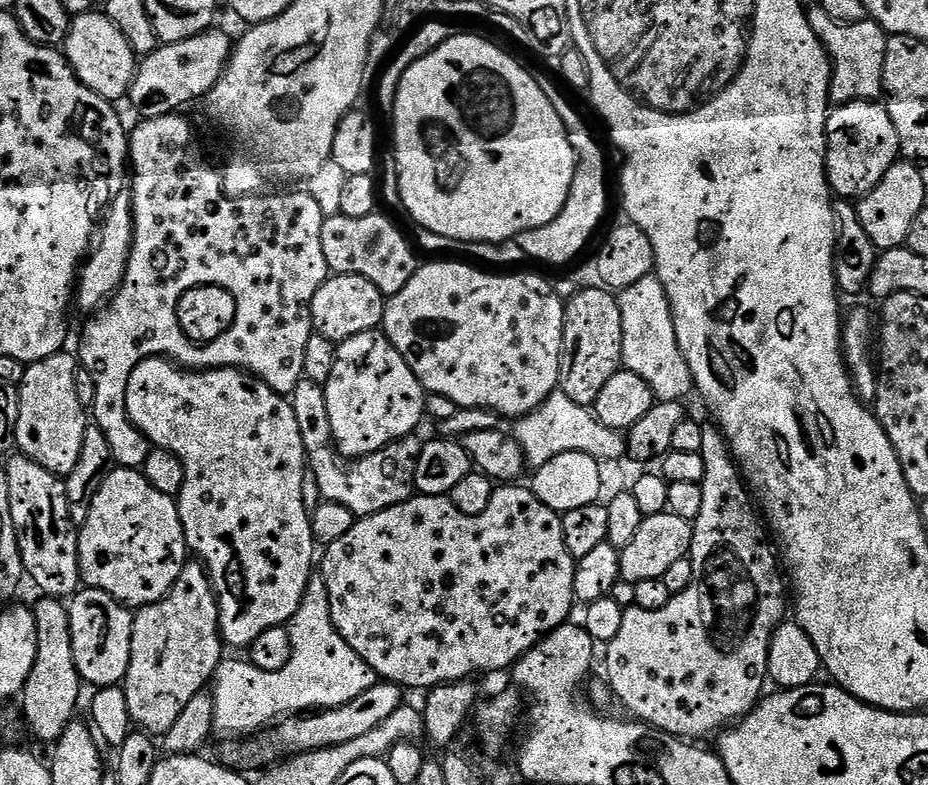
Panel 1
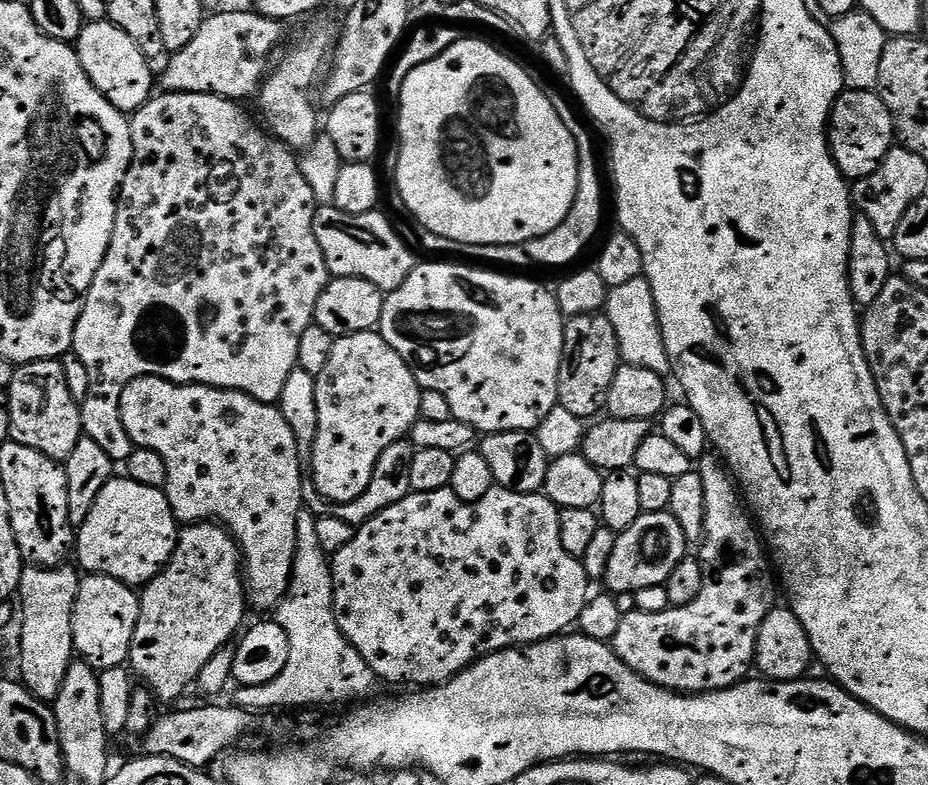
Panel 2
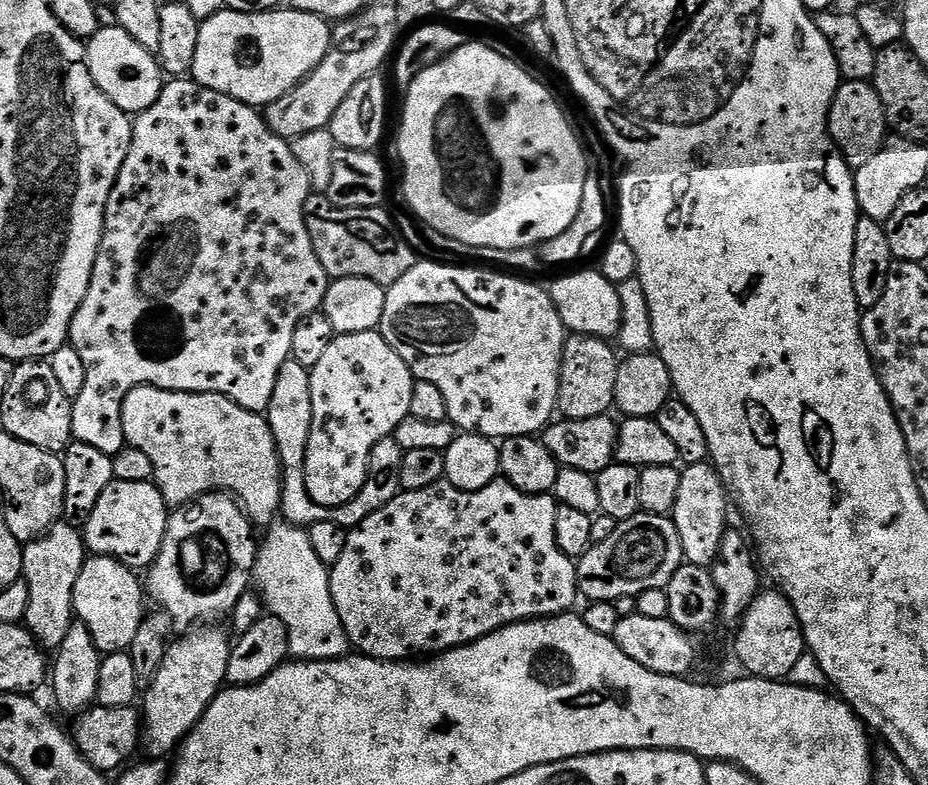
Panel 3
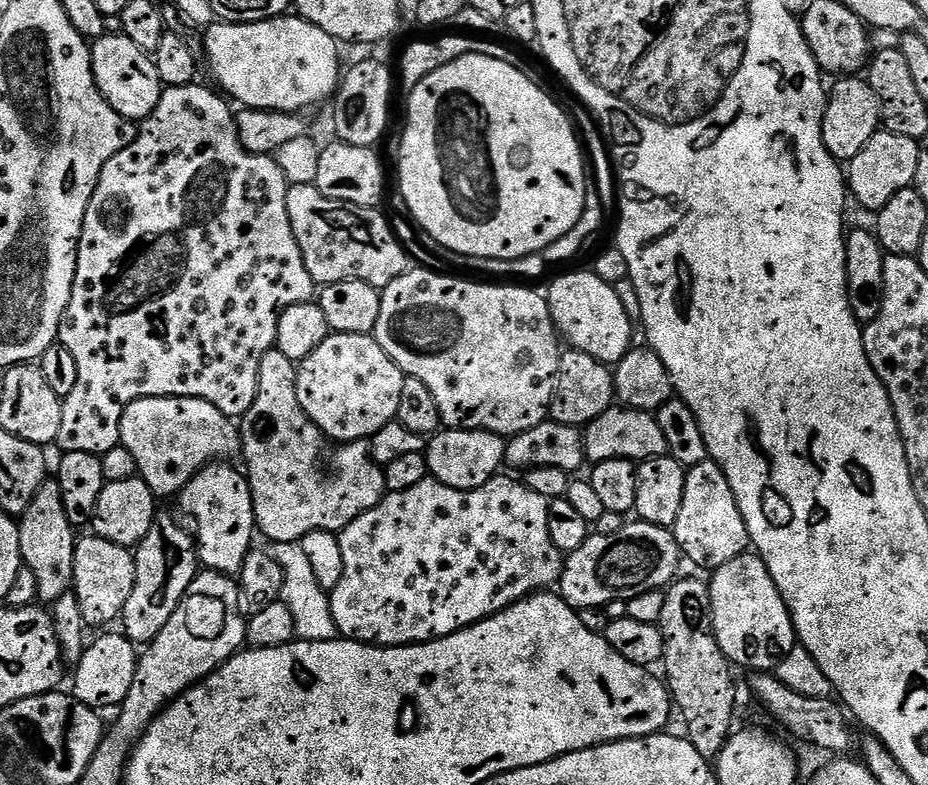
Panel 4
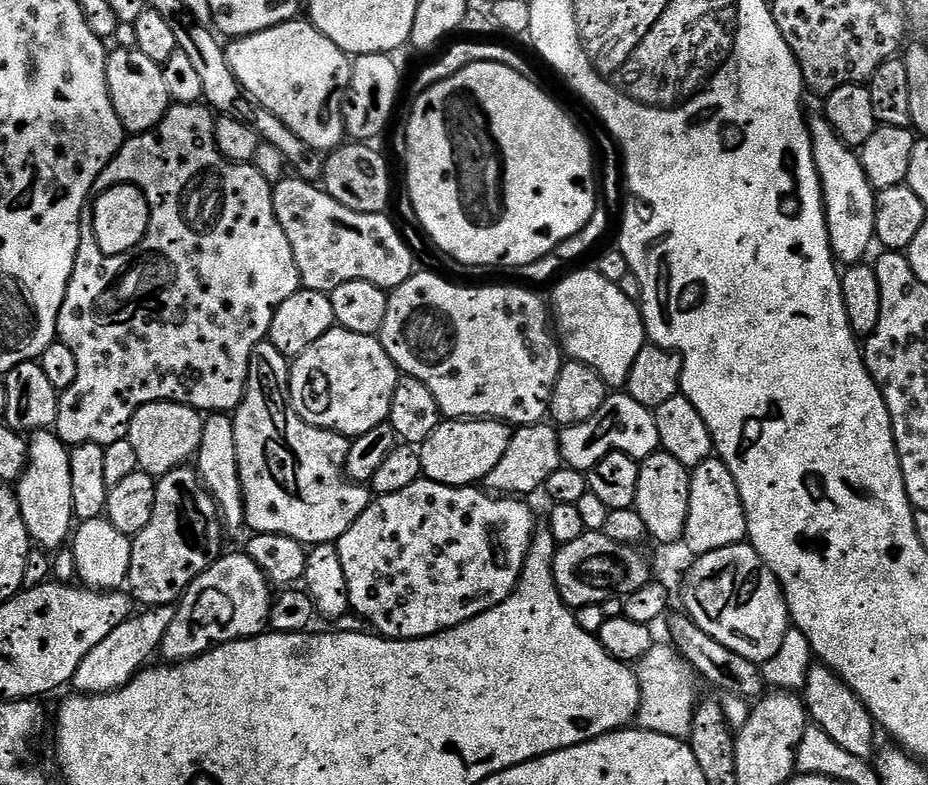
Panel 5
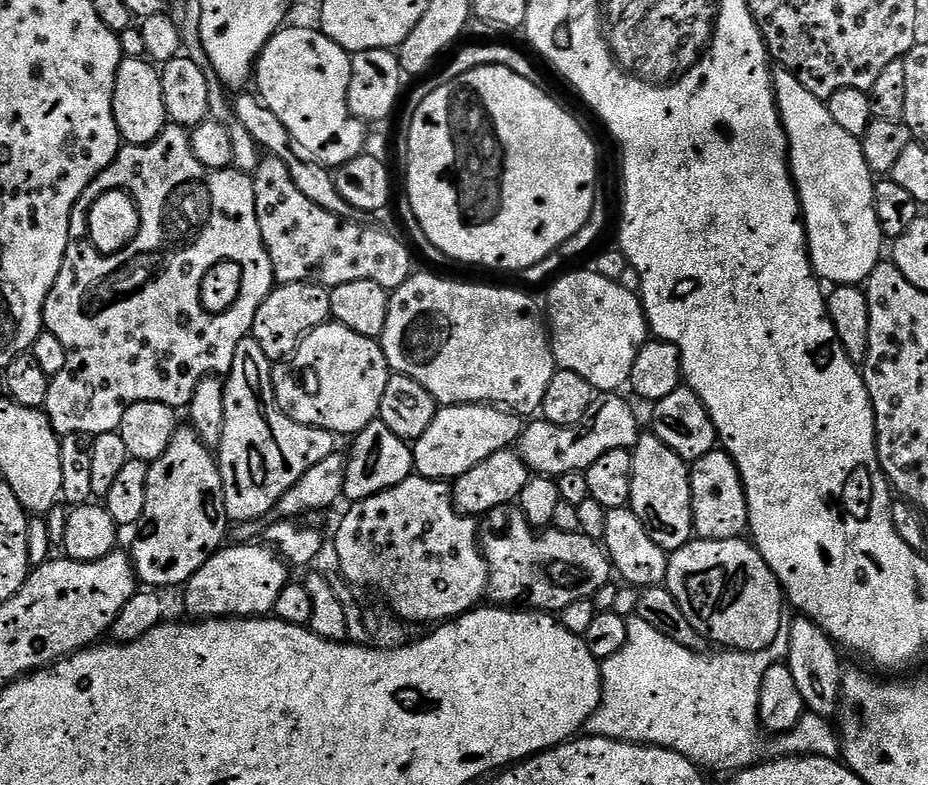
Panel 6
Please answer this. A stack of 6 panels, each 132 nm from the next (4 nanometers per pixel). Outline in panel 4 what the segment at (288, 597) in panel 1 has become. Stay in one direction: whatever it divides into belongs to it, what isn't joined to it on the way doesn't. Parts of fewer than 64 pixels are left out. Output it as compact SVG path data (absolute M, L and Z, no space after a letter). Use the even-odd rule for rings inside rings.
M151 396L130 402L126 406L126 414L122 414L122 430L120 442L122 447L134 454L139 479L150 486L150 490L158 498L175 497L185 486L199 474L206 465L232 458L242 448L242 436L234 425L233 417L222 414L218 406L198 398L182 398L181 396Z

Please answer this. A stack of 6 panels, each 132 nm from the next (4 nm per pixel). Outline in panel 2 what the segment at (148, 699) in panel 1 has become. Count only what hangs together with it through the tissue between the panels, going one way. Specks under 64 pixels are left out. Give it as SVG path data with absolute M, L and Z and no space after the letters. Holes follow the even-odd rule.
M201 522L181 527L171 562L150 583L143 585L139 598L138 626L134 626L128 664L136 676L138 674L144 679L141 681L156 695L157 701L176 700L188 687L192 688L197 683L206 662L210 661L214 654L218 654L222 646L232 642L241 631L244 604L246 608L246 581L242 575L240 545L227 527L216 522Z

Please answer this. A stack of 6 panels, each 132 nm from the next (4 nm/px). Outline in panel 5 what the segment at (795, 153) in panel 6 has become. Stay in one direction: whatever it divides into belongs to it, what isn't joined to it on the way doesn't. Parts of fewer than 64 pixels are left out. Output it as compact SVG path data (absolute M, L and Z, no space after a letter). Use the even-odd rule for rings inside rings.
M823 118L813 119L810 124L812 130L812 149L814 150L814 160L816 169L822 182L824 191L824 213L828 223L828 233L832 243L832 253L835 254L837 261L841 265L861 263L868 252L868 247L873 247L876 239L874 230L874 210L876 209L876 192L872 184L866 178L866 170L862 170L862 162L859 155L849 145L845 144L844 139Z

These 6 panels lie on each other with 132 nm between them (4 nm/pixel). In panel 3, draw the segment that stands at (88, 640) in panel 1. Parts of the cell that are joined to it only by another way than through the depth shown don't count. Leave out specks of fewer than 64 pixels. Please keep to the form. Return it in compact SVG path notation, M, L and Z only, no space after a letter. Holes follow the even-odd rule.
M89 555L82 566L82 574L78 574L78 582L74 582L74 602L72 611L75 619L85 624L93 636L94 646L101 654L123 653L134 642L134 634L138 634L138 626L142 626L146 609L146 592L133 569L109 556Z

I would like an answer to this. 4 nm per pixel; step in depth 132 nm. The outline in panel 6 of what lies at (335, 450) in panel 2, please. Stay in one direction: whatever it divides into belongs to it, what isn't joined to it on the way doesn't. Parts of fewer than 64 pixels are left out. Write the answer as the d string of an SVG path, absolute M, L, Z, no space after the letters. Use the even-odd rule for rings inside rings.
M329 322L309 332L293 356L273 367L272 385L278 406L294 422L352 438L379 417L382 393L386 391L389 375L388 359L376 340L354 334L354 330L341 324Z

